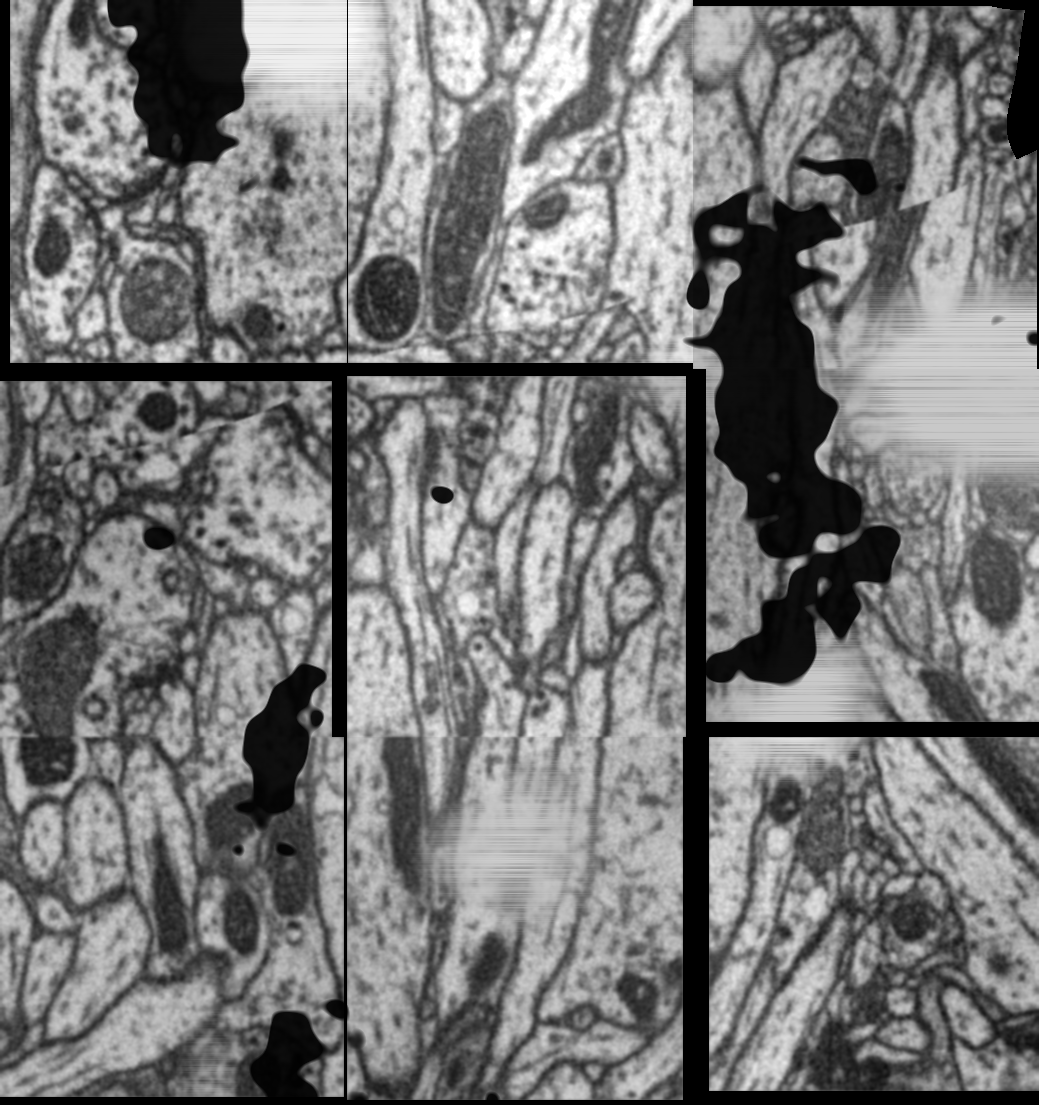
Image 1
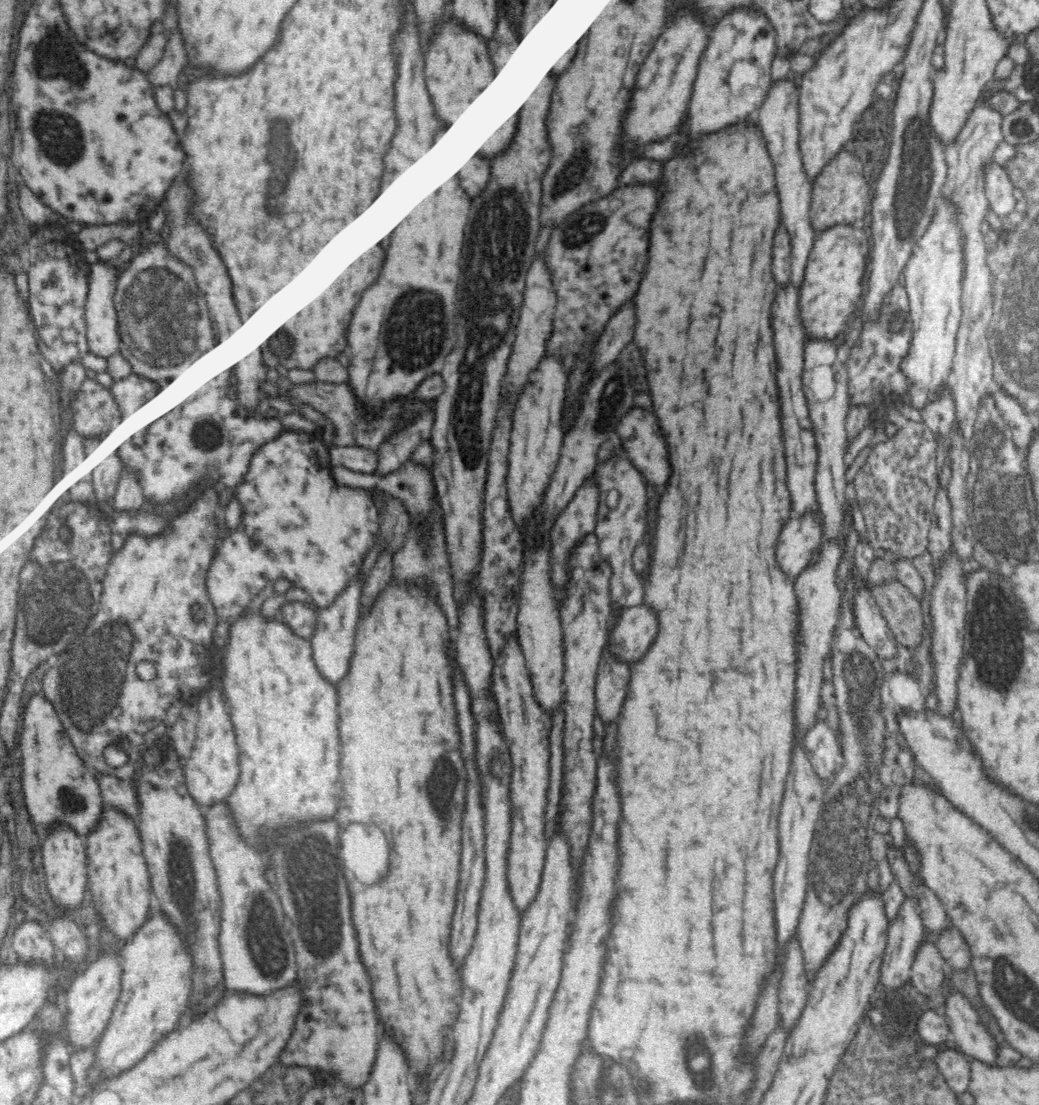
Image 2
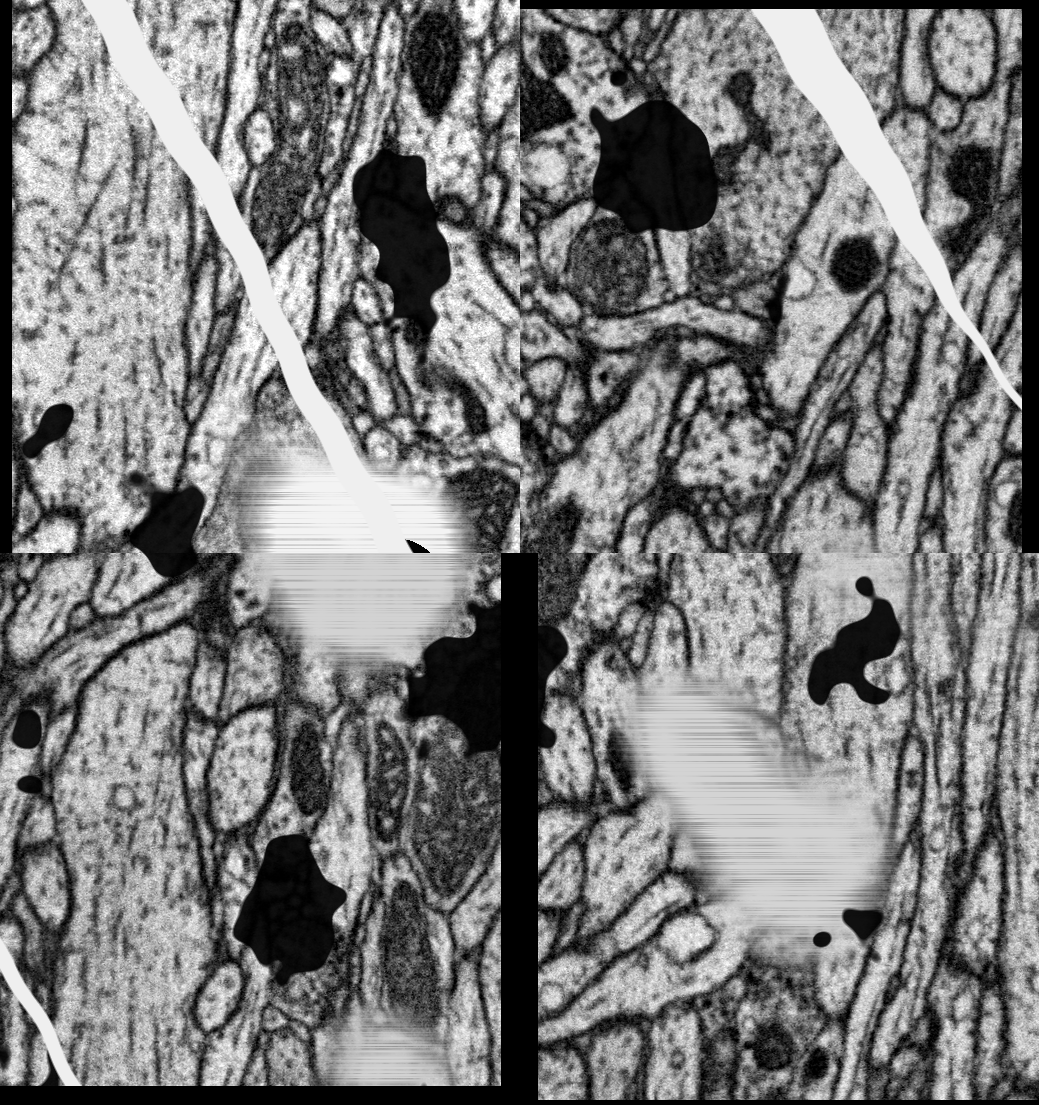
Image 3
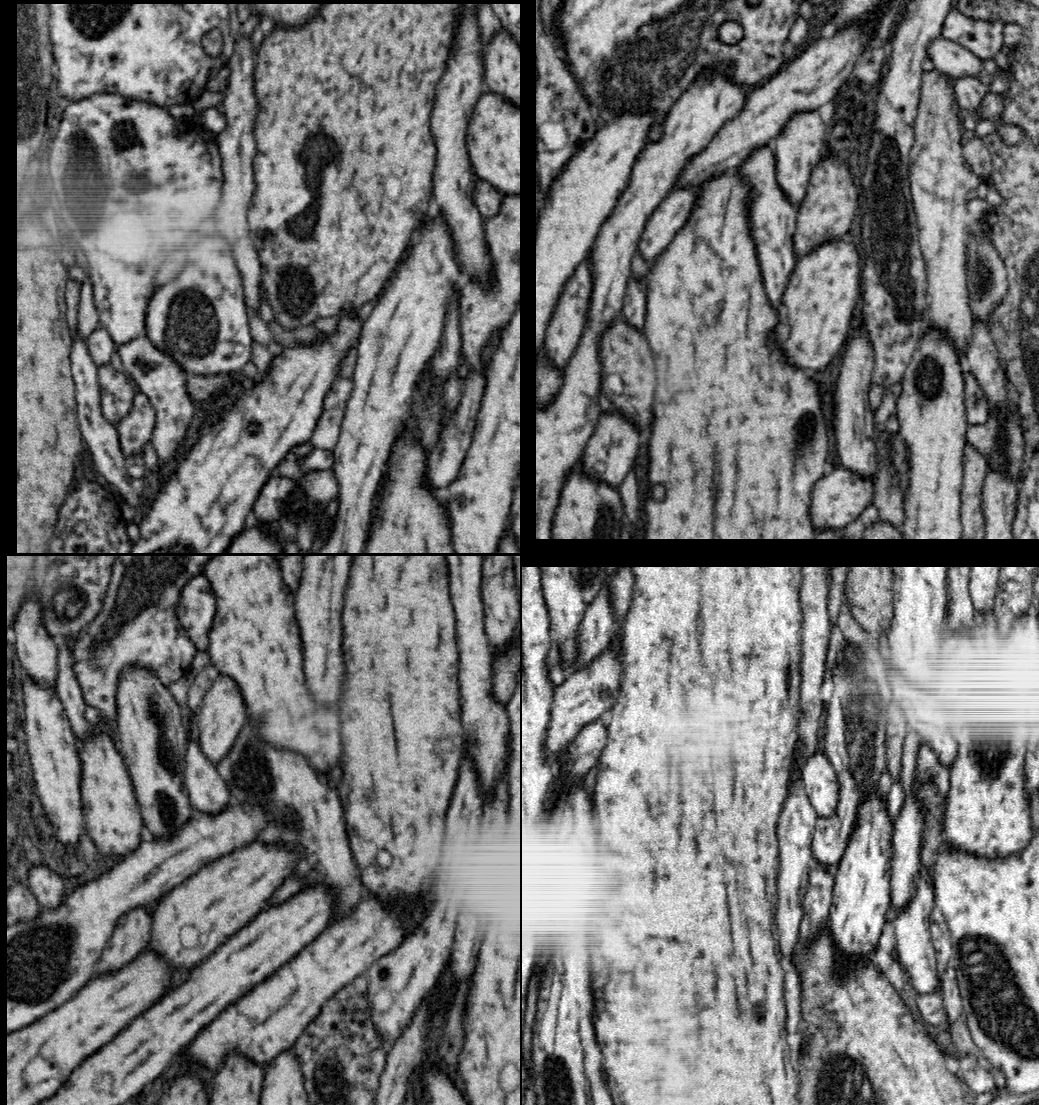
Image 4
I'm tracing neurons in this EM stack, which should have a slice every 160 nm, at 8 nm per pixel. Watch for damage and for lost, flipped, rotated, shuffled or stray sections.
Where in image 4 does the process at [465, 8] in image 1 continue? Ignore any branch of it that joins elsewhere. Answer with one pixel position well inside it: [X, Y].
[501, 144]

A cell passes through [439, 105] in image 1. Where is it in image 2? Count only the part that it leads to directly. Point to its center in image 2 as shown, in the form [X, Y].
[473, 171]

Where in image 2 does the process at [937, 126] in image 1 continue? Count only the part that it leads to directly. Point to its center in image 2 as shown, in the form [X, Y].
[933, 275]

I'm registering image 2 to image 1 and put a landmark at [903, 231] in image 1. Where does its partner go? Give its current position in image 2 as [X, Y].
[901, 239]

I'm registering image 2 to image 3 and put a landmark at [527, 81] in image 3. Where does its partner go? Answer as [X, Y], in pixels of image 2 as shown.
[58, 121]

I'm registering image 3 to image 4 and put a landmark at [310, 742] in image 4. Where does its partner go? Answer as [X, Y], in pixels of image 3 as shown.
[761, 670]

